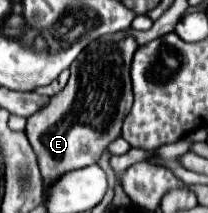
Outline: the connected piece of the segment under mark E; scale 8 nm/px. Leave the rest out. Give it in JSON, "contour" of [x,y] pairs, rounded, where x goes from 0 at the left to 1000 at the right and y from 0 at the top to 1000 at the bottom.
{"contour":[[[601,146],[428,202],[351,286],[313,418],[130,559],[120,624],[188,756],[207,906],[226,906],[293,822],[466,765],[524,671],[582,634],[591,559],[639,474],[620,305],[649,239],[659,202]]]}

